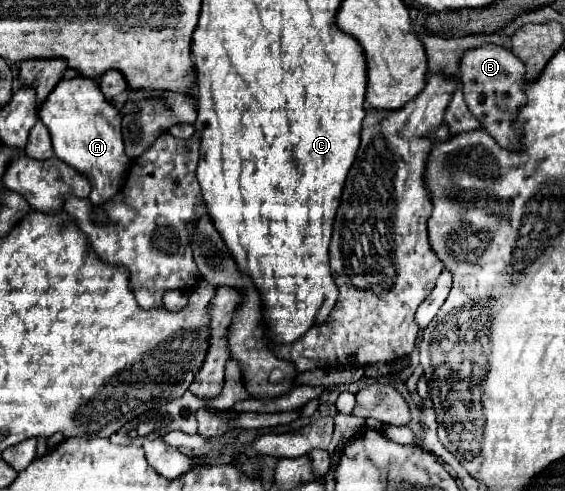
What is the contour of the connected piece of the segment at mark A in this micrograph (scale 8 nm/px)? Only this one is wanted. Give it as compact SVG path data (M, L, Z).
M74 77L68 81L62 79L54 87L54 91L38 107L38 117L50 129L56 157L90 179L92 193L88 199L100 215L100 205L110 201L116 191L120 191L130 167L130 159L124 155L120 111L104 99L98 81Z

